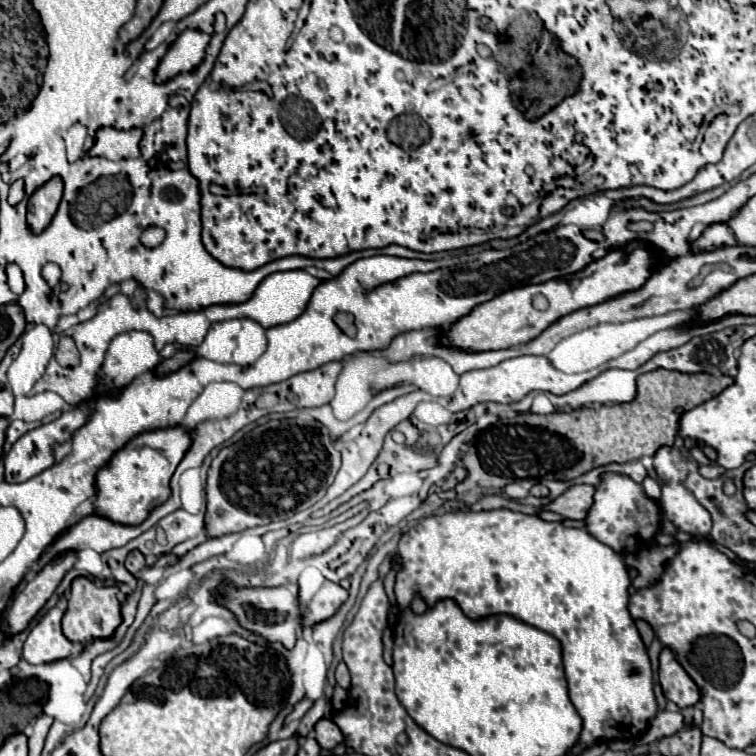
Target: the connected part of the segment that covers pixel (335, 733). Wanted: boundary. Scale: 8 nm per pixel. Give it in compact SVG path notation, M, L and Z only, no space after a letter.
M323 718L315 724L313 736L319 742L319 746L325 750L333 750L337 744L343 742L341 730L337 728L337 724L333 724L333 720L327 720L327 718Z

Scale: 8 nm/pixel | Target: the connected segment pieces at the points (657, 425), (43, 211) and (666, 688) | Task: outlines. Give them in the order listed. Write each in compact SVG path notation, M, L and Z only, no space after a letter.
M653 370L637 378L637 398L629 404L601 406L599 410L579 408L573 412L555 412L547 416L527 412L527 414L513 416L513 418L501 418L497 424L489 426L487 430L481 430L475 436L475 440L467 444L463 462L471 474L455 486L455 492L463 494L473 488L503 488L519 480L531 480L531 482L573 480L599 466L607 466L613 462L625 464L625 462L639 460L643 456L655 456L659 448L673 446L673 440L679 432L679 420L685 410L691 410L707 402L709 398L715 398L733 382L735 380L731 376L709 376L709 374L685 376L685 374L669 372L669 370Z
M53 178L47 184L43 184L41 188L37 188L37 192L29 198L27 226L31 232L39 234L51 224L51 220L57 212L57 206L61 202L61 194L63 194L63 184L59 178Z
M667 648L661 650L659 656L659 684L669 702L679 708L691 708L699 702L699 688L689 680L687 672L673 660L673 652Z

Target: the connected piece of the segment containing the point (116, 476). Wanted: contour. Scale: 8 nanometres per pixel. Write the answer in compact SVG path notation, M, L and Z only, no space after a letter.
M183 424L141 432L135 438L131 438L97 472L97 500L93 502L93 514L123 526L139 526L141 522L145 522L151 510L167 502L167 498L171 496L171 476L189 452L191 444L191 430L187 430Z

